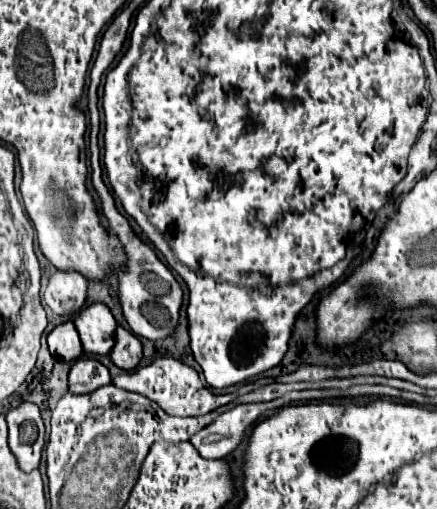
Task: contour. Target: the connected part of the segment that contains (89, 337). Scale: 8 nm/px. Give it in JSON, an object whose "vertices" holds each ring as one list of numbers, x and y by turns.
{"vertices":[[94,302,86,308,82,308,74,318,72,318,80,340,82,348,92,354,108,354,112,344,114,344,114,330,116,330,116,320,110,314,108,306]]}

